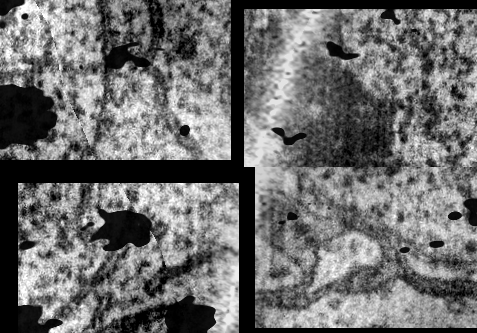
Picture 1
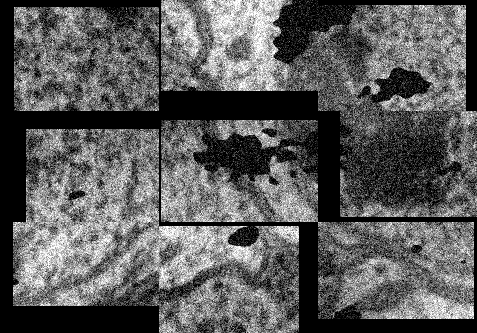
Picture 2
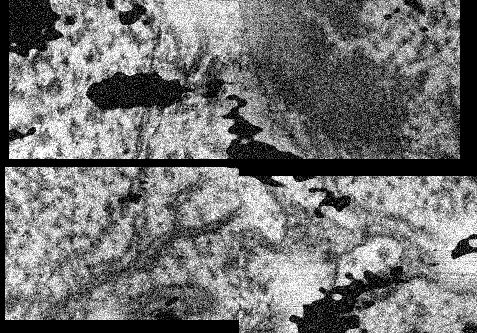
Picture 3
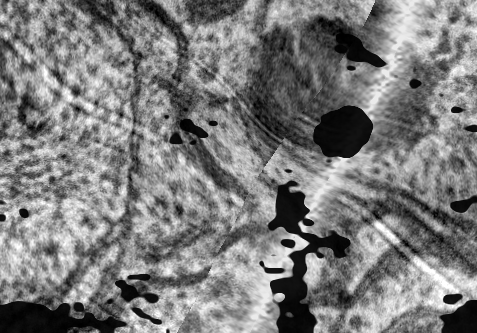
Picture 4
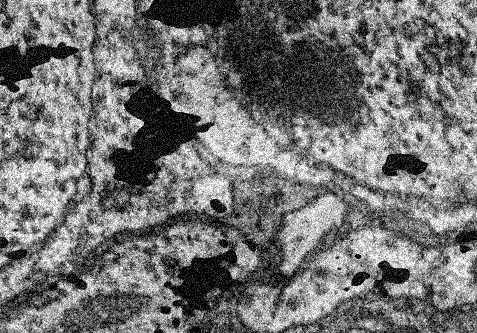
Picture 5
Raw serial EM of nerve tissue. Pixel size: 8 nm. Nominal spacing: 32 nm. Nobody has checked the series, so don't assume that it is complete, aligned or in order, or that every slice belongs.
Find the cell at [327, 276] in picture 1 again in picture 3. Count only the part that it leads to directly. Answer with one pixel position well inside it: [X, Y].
[358, 269]

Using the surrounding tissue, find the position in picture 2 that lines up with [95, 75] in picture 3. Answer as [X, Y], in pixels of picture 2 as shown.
[110, 96]

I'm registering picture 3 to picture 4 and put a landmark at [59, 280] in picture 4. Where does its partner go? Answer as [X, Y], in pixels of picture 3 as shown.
[94, 233]

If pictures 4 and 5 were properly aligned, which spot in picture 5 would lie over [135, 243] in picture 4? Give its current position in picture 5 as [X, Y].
[98, 196]

